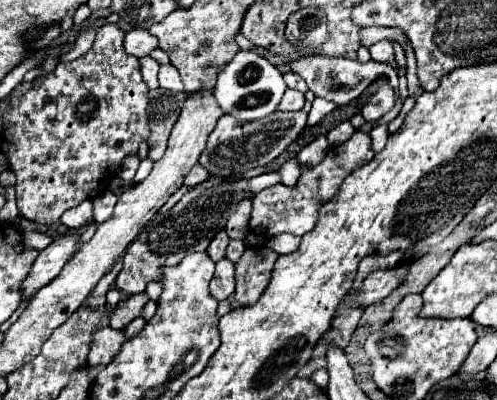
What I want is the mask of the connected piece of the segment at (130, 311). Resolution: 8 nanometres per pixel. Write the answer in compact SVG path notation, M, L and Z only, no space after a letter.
M132 294L132 296L126 296L118 302L116 310L110 314L110 328L116 328L116 330L122 330L130 320L138 318L144 304L148 302L146 294Z

